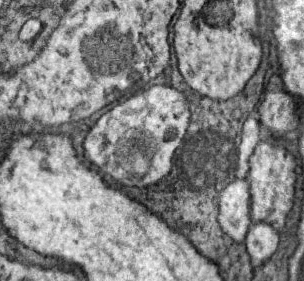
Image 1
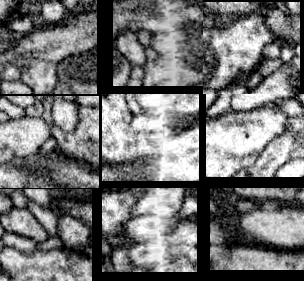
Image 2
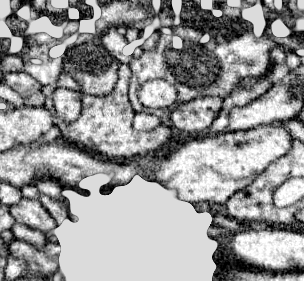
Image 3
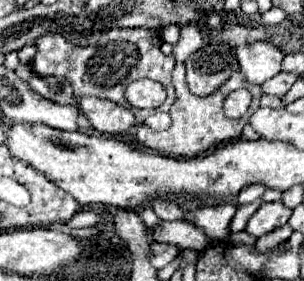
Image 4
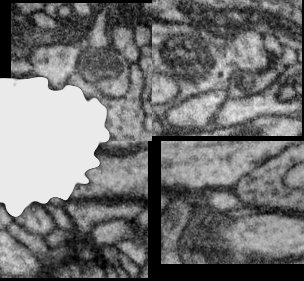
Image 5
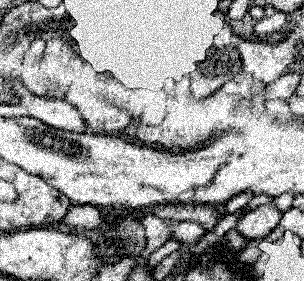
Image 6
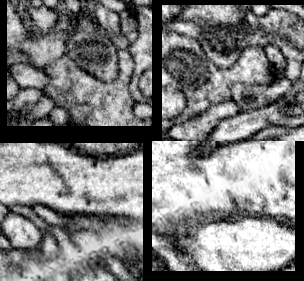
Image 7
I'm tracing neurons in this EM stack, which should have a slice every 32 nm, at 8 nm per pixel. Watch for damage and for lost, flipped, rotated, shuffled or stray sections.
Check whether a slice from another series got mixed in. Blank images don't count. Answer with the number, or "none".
1

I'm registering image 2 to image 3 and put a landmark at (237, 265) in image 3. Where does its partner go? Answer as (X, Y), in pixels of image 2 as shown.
(243, 245)

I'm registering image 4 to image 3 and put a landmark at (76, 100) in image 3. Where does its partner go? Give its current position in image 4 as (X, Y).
(227, 100)

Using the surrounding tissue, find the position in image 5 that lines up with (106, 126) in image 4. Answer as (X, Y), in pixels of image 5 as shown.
(195, 121)

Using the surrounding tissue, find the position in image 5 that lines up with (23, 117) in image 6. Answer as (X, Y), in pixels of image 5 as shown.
(272, 114)

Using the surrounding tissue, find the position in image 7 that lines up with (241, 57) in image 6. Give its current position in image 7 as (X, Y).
(66, 44)

